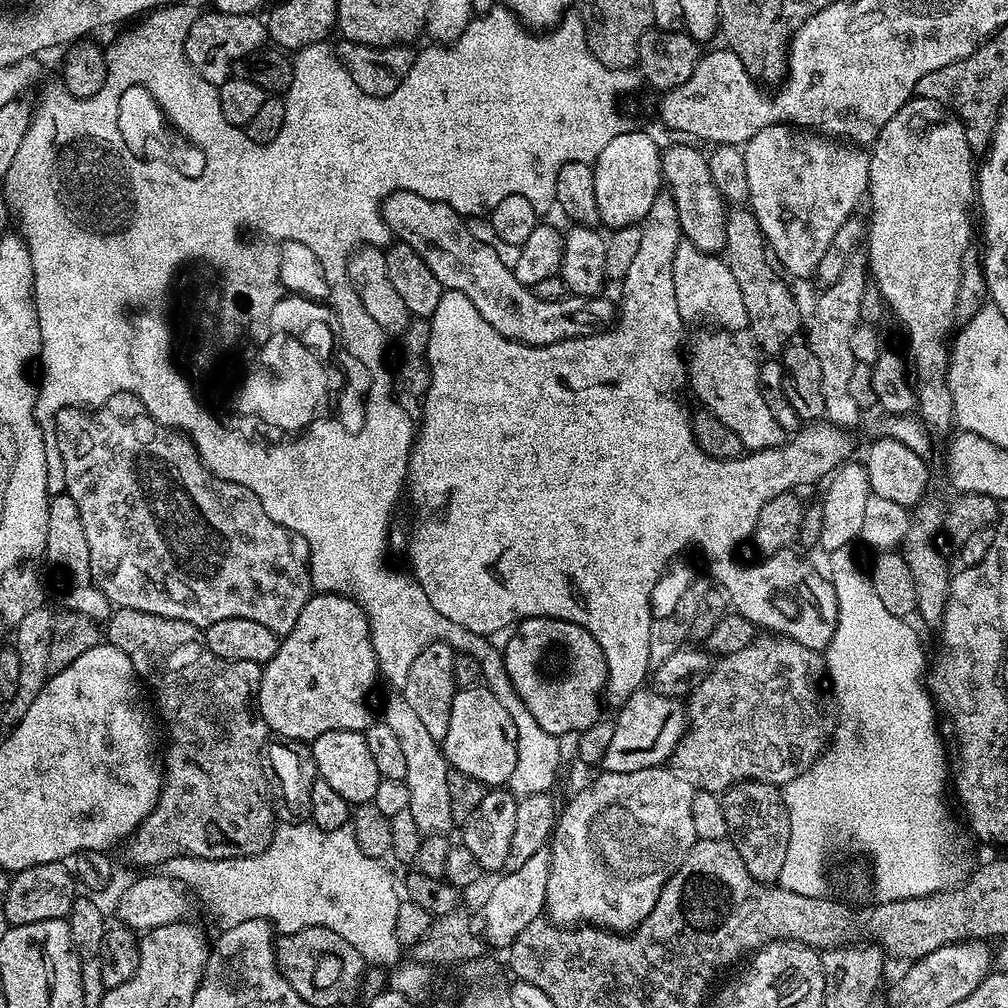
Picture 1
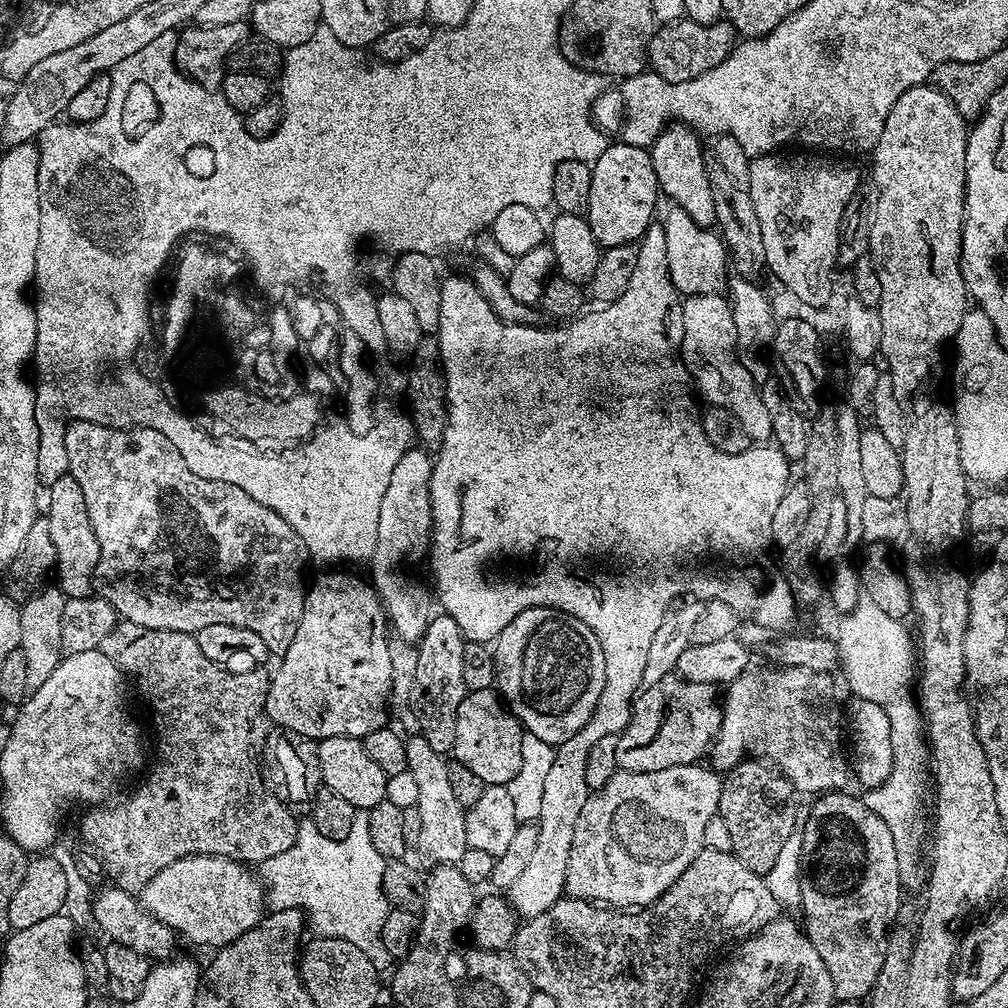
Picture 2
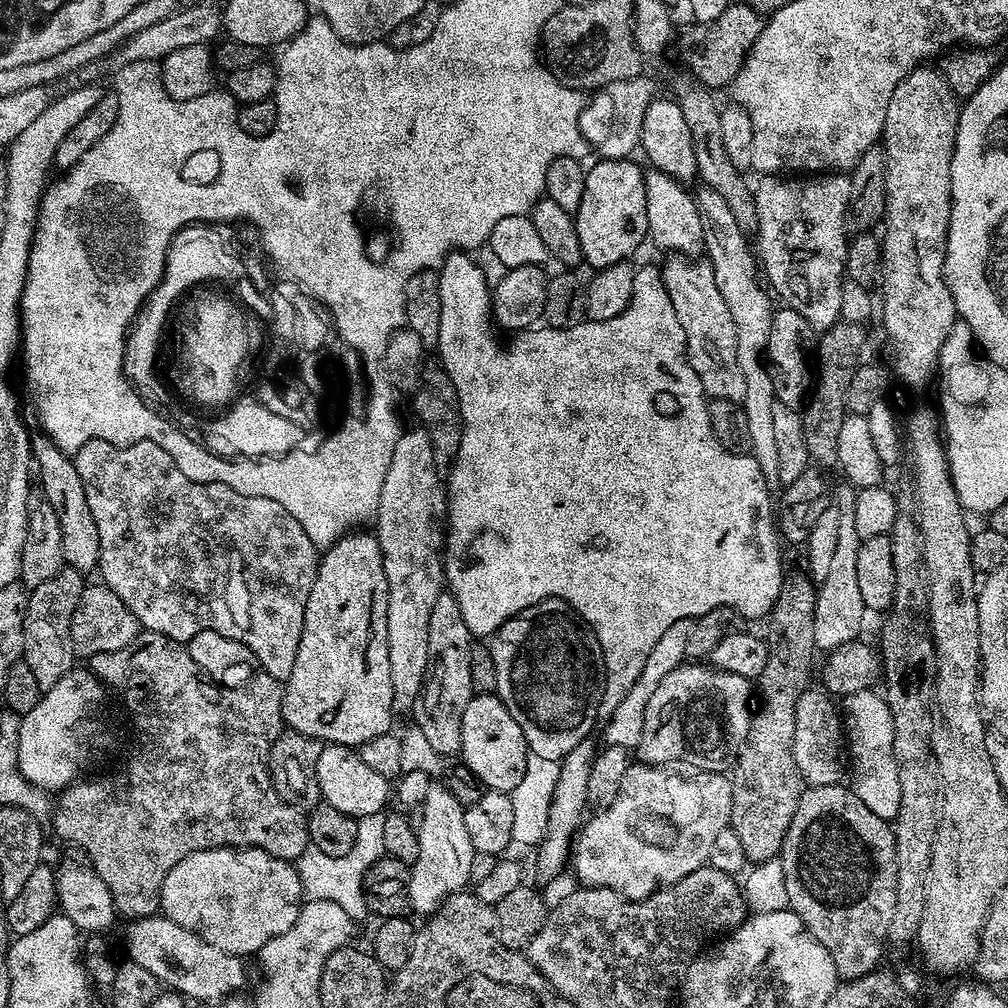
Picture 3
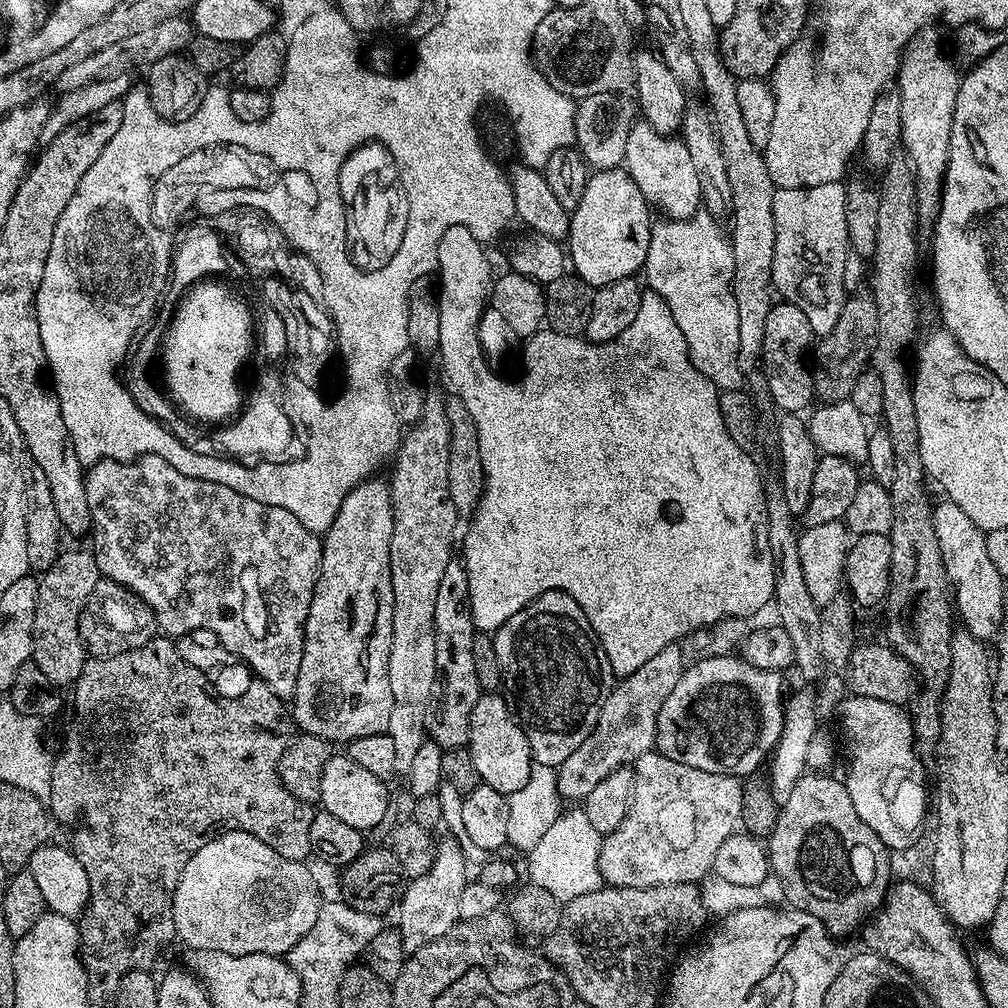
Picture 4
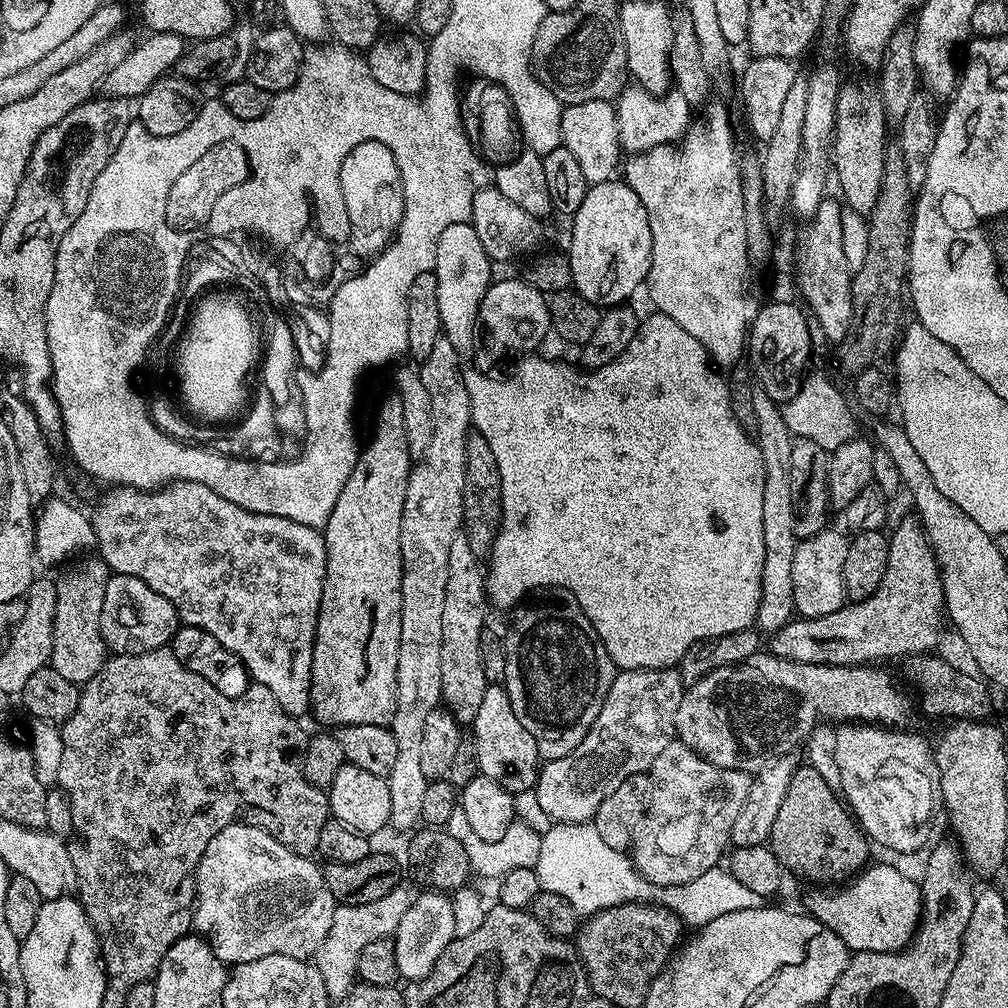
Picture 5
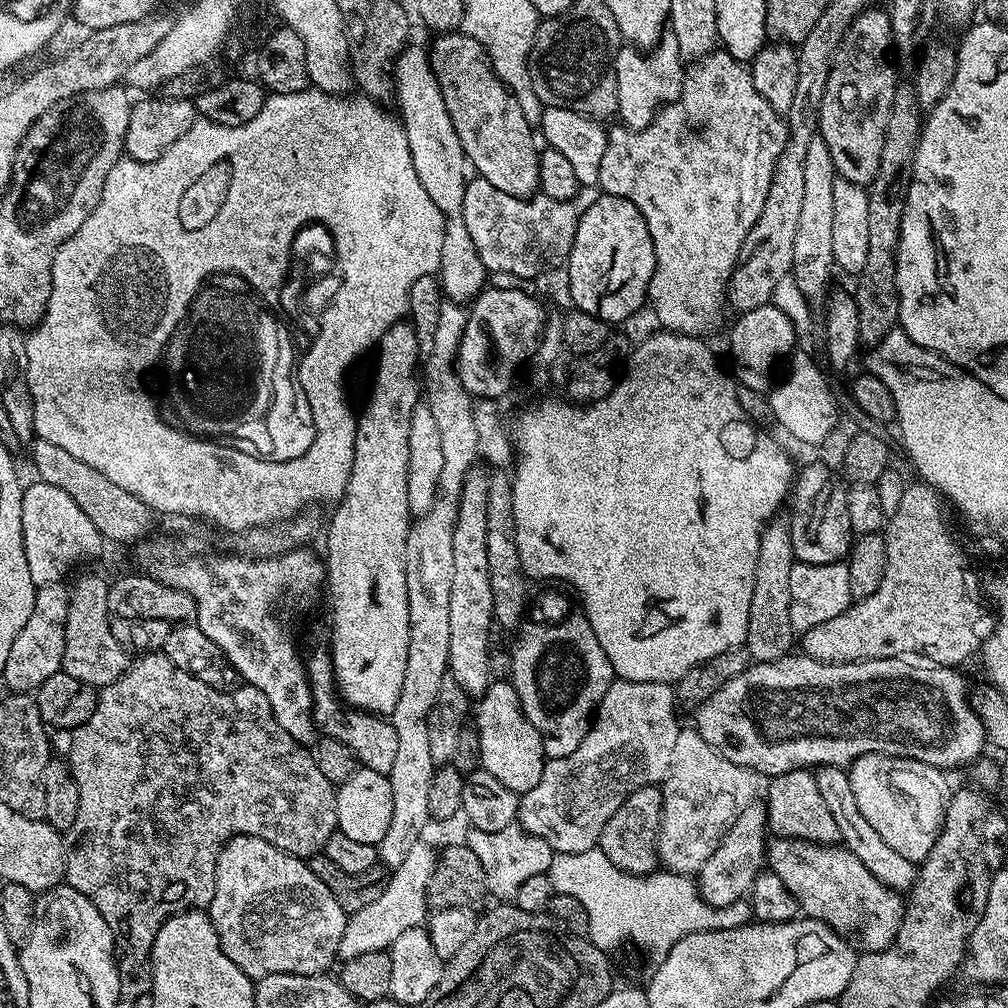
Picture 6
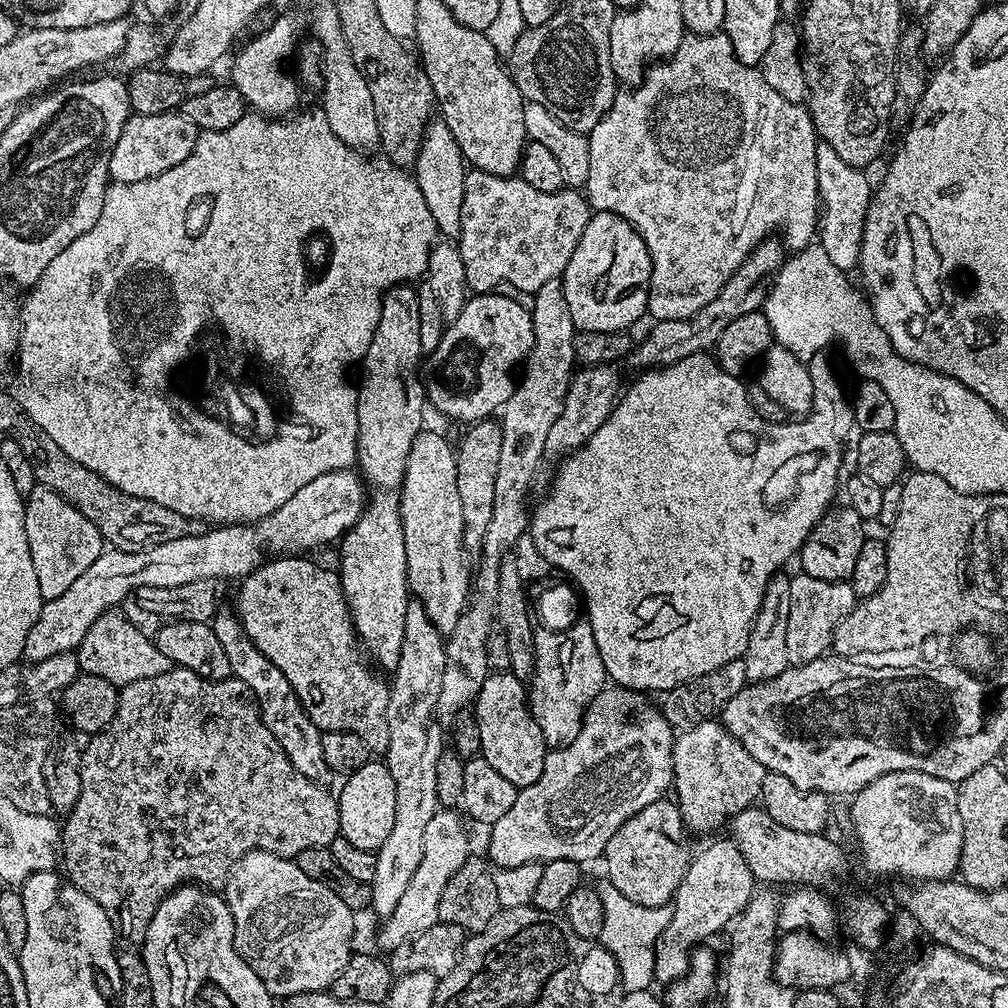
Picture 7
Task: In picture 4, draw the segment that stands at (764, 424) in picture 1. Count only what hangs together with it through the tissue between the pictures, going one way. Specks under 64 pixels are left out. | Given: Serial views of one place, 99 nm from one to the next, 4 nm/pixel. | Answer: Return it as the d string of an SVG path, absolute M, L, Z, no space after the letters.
M697 211L689 220L660 218L653 223L650 246L644 253L643 279L647 287L670 306L670 314L684 335L686 354L693 369L711 387L725 392L745 383L738 370L738 307L734 300L732 275L734 254L731 239L720 229L721 221Z

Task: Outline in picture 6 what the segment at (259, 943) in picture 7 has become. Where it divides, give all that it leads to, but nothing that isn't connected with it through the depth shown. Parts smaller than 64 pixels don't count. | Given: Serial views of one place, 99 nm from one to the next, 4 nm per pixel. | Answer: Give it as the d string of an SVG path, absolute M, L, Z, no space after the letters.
M233 836L231 840L226 841L220 853L216 855L216 877L212 883L212 900L206 911L218 934L226 958L230 958L230 962L234 962L234 966L238 966L238 970L242 970L247 976L252 977L253 981L258 981L263 976L270 974L325 975L329 971L328 967L334 962L337 963L342 934L346 930L348 921L348 916L342 910L342 906L338 906L338 898L334 898L334 894L330 894L330 890L326 890L326 885L318 882L318 878L314 878L314 874L301 857L291 856L289 852L278 850L273 844L257 836Z

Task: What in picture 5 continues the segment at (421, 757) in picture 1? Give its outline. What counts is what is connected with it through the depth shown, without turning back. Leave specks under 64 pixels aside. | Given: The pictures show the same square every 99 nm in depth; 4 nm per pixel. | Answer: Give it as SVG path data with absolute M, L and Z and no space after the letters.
M424 890L424 893L413 899L412 904L402 914L394 933L394 958L398 958L400 980L419 982L434 970L438 958L457 937L454 930L454 910L451 899L445 893L435 890Z

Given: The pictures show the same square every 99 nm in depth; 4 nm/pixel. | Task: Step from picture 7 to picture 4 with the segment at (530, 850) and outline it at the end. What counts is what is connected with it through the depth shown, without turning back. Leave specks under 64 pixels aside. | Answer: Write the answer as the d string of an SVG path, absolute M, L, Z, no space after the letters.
M679 643L671 644L666 646L666 650L658 650L650 662L638 666L634 674L623 677L613 687L586 742L582 742L582 746L578 746L578 750L574 750L574 754L570 754L570 758L556 768L558 790L565 801L583 802L590 790L594 790L594 786L606 778L606 774L614 774L614 770L635 765L642 754L653 751L658 710L662 710L662 702L666 702L670 690L678 686L678 678L682 678L685 667L686 661Z

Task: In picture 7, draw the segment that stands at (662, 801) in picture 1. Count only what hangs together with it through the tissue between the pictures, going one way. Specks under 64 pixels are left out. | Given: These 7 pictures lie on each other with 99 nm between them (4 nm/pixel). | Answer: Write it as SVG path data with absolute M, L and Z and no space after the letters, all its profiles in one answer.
M715 719L685 728L672 745L672 788L689 833L712 832L759 801L764 767Z

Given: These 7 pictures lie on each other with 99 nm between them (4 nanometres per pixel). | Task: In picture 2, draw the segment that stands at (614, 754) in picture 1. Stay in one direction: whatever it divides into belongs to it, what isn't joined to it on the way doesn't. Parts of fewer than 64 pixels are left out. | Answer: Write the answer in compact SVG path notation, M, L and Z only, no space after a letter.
M675 674L647 685L637 695L630 722L618 737L617 769L649 772L703 761L720 732L722 708L712 704L716 692L711 684L682 680Z

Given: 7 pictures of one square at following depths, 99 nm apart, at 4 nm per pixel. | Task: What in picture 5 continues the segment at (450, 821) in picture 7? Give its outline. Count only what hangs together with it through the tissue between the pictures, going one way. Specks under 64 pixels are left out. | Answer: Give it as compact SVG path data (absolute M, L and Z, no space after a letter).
M397 886L386 894L386 898L378 898L378 902L365 904L342 904L334 910L334 922L330 922L330 934L322 942L319 952L314 957L316 969L322 974L322 982L326 982L326 990L333 998L343 998L352 991L357 979L356 967L358 954L370 946L378 938L389 938L395 933L398 922L402 922L402 914L412 904L413 897L408 896L404 886Z

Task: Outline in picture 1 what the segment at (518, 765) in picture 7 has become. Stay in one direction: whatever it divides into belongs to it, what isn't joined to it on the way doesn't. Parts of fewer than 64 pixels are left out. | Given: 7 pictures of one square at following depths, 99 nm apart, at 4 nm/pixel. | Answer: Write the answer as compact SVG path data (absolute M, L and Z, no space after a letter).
M487 686L461 688L450 706L450 726L446 730L442 747L449 765L462 774L470 774L470 778L485 786L504 786L507 785L510 774L514 774L514 762L518 762L518 730L514 730L514 718L510 718L510 713Z

